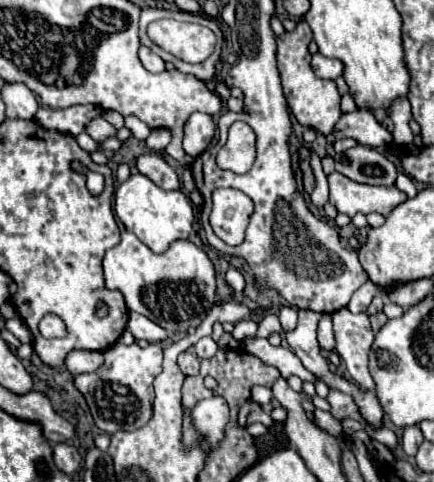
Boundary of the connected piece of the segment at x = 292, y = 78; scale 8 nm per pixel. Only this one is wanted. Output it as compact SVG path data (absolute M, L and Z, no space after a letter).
M301 19L295 27L295 31L285 31L283 35L277 37L277 69L281 73L281 85L283 85L283 95L287 99L289 109L297 117L297 121L303 127L315 129L323 135L331 135L335 123L341 119L341 95L337 91L335 81L325 81L319 79L313 69L311 69L311 53L307 51L309 41L313 39L313 33L309 25Z

